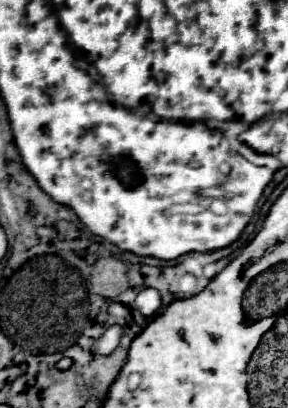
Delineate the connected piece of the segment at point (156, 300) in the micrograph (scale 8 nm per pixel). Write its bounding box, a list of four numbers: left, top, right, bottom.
[138,289,162,315]

